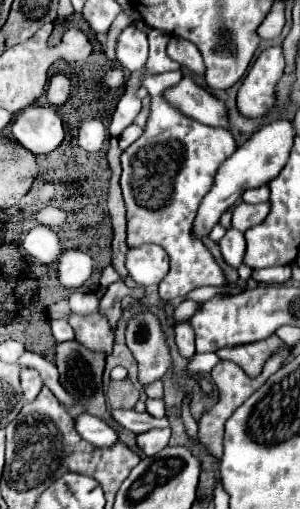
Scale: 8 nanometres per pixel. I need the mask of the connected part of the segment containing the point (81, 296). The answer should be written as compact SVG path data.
M73 292L69 296L69 308L75 314L91 314L99 306L99 298L95 294L85 294L85 292Z

